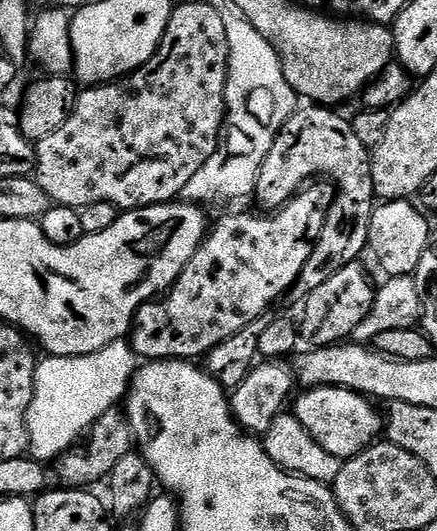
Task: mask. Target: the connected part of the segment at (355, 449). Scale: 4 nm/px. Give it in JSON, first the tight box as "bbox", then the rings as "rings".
{"bbox":[292,388,384,460],"rings":[[[308,388],[301,393],[303,396],[295,402],[292,414],[298,420],[300,426],[328,454],[332,454],[337,460],[351,460],[353,456],[359,456],[364,449],[370,447],[383,435],[384,420],[380,412],[373,408],[371,401],[361,392],[353,392],[347,388]]]}

